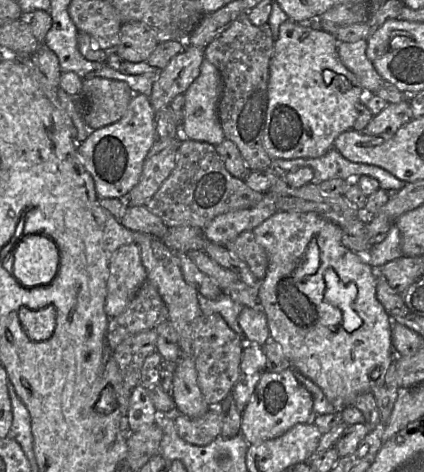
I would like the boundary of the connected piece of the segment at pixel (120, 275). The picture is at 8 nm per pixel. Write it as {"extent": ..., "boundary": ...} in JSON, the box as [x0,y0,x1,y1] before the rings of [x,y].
{"extent":[105,243,147,318],"boundary":[[[137,243],[120,246],[111,256],[105,313],[109,318],[121,314],[147,280]]]}

